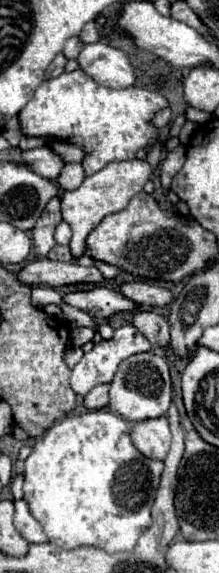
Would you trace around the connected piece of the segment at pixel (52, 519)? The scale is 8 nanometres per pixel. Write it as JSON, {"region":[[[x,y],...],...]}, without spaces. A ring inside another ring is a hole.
{"region":[[[88,410],[86,414],[80,414],[80,416],[66,416],[58,422],[54,422],[48,432],[44,434],[42,440],[38,440],[32,448],[32,454],[26,458],[26,470],[24,470],[24,500],[30,504],[30,510],[32,510],[32,516],[44,526],[44,532],[48,534],[48,540],[66,548],[66,550],[72,550],[76,546],[98,546],[98,548],[104,548],[106,552],[122,552],[122,550],[132,550],[140,538],[140,534],[150,526],[150,508],[152,508],[152,502],[154,502],[154,496],[156,496],[156,488],[158,488],[158,482],[160,482],[160,474],[164,470],[164,462],[160,460],[150,460],[146,456],[142,456],[136,446],[132,444],[132,438],[130,438],[130,432],[132,432],[132,422],[110,412],[110,410]]]}

